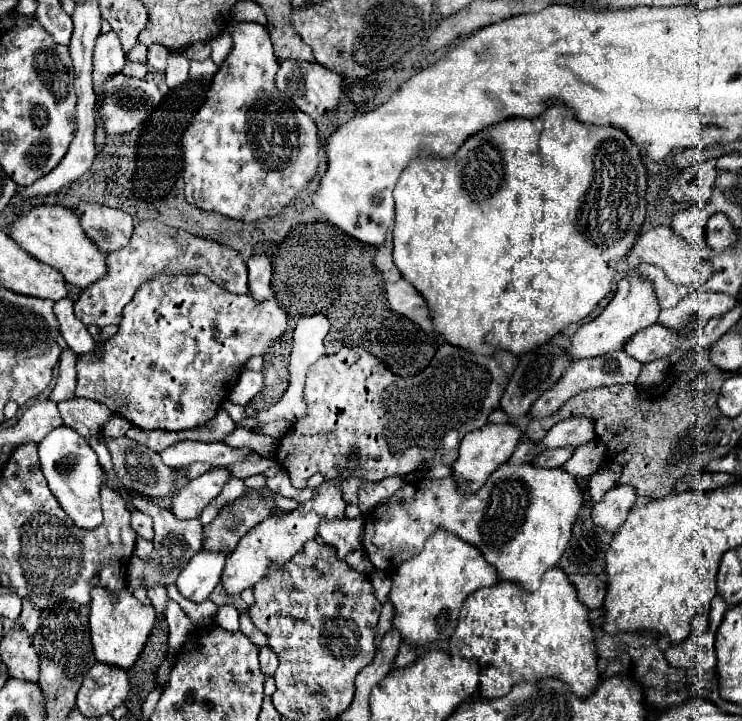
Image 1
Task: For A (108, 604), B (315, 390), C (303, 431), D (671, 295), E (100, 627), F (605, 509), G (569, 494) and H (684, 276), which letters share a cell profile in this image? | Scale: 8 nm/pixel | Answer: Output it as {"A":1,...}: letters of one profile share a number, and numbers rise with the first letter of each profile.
{"A":1,"B":2,"C":2,"D":3,"E":1,"F":4,"G":5,"H":6}

